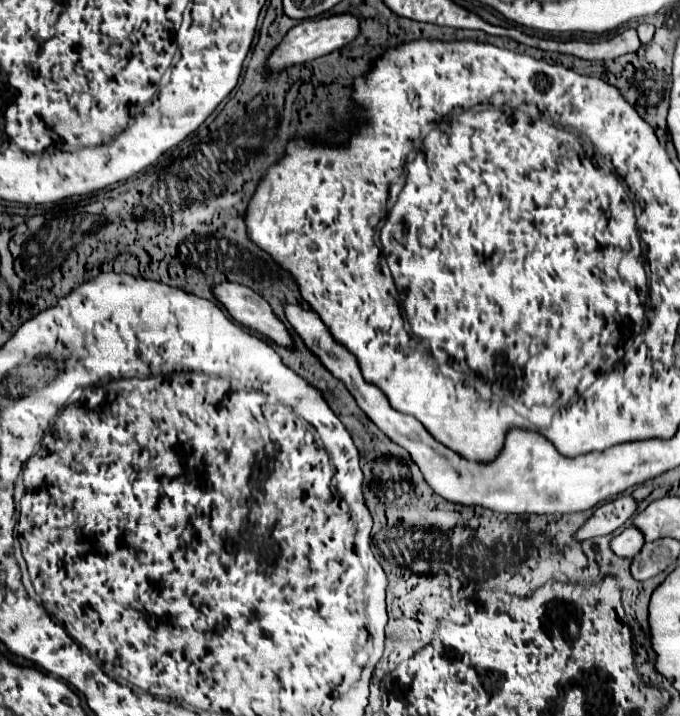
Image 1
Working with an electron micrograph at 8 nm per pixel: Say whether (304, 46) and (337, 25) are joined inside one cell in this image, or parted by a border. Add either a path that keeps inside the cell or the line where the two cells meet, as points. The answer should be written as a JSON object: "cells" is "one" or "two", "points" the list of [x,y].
{"cells":"one","points":[[303,42]]}

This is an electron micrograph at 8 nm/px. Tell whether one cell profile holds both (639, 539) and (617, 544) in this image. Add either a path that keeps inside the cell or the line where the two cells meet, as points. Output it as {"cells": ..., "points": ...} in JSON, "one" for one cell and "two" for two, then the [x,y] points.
{"cells":"one","points":[[628,545]]}

